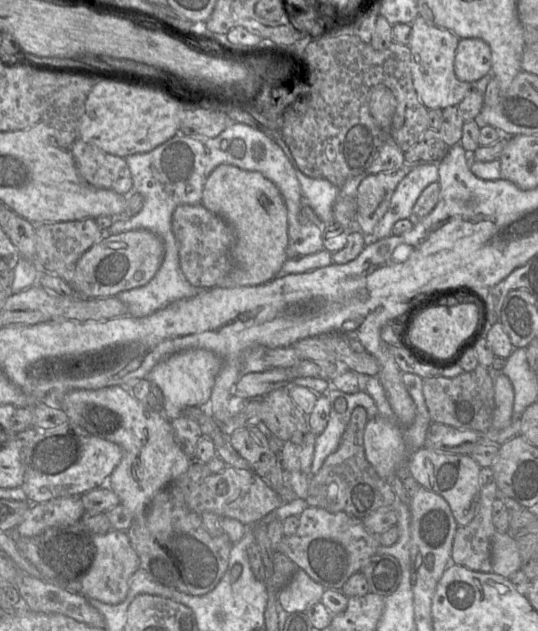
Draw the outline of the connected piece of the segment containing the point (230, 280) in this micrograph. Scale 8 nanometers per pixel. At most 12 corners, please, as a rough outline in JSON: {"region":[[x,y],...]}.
{"region":[[221,164],[201,205],[235,233],[217,286],[274,279],[287,208],[259,172]]}

